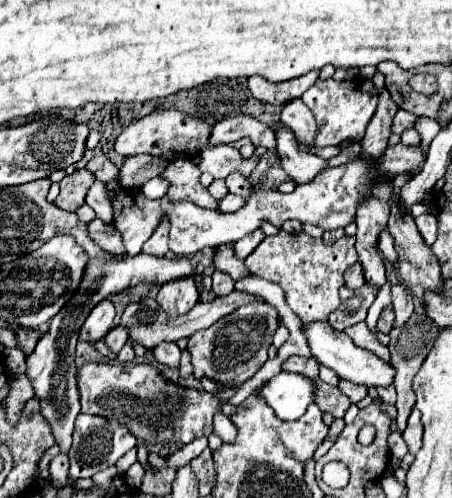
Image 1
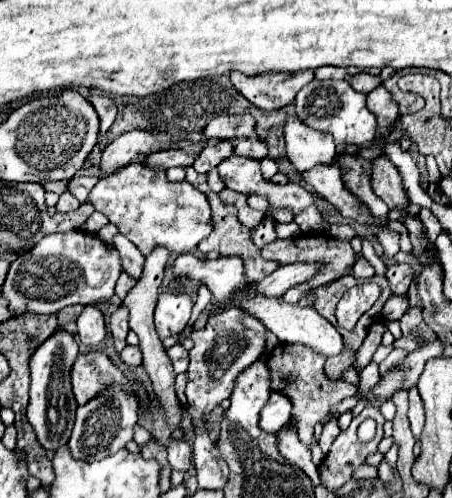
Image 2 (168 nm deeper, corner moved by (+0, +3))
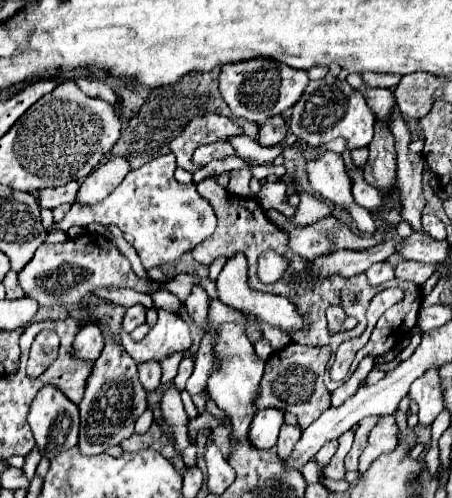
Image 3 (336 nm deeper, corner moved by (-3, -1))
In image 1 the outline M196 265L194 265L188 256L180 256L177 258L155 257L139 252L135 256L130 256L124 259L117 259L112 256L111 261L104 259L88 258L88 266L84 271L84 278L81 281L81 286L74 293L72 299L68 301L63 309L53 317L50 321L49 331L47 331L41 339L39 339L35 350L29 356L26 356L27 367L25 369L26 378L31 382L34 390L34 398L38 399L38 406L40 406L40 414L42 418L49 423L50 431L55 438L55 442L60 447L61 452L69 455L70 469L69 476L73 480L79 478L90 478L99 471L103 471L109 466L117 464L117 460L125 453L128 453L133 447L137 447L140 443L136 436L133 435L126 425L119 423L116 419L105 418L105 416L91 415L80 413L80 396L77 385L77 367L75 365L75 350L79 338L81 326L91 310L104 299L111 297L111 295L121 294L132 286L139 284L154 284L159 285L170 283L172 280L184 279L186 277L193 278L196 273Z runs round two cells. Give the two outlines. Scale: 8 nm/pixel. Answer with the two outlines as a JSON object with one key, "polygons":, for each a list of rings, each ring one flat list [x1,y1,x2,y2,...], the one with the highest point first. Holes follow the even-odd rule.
{"polygons":[[[139,252,135,256,127,254,124,259,112,256,111,261,88,258,88,266,85,268,81,286,63,309,51,319,49,331,41,336,33,353,26,356,27,367,24,374,31,382,34,398,38,399,38,406,40,406,40,414,42,418,46,419,46,423,49,423,50,431,61,452,64,454,69,452,74,423,80,413,75,350,80,339,81,326,91,310,104,299,111,295,121,294,132,286,154,284,155,282,163,285,176,279,193,278,196,273,195,266,188,256,170,259,147,255,143,252]],[[79,413,77,415,72,433,72,444,69,449,70,469,69,476,73,480,90,478,99,471,117,464,117,460,133,447,137,447,140,441,136,439,126,425,116,419,105,416]]]}

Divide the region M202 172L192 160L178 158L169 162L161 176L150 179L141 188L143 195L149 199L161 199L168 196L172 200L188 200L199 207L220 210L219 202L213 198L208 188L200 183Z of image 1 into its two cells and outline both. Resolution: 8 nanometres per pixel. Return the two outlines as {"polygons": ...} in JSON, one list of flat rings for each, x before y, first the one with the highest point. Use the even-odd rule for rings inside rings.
{"polygons":[[[178,158,169,162,165,171,161,172,161,176,172,183,166,196,177,201,192,201,205,209,220,210,217,199,211,196,208,188,201,185,201,174,192,160]],[[157,176,156,178,150,179,148,183,145,183,140,188,143,195,154,200,166,196,170,186,172,186,172,183,168,179,164,179,164,176]]]}

